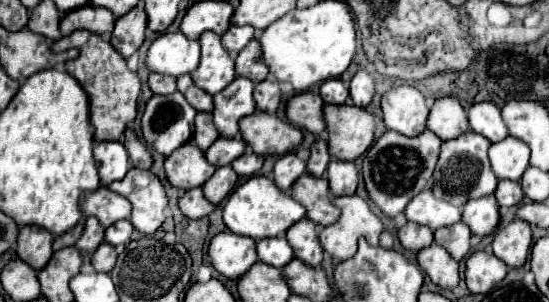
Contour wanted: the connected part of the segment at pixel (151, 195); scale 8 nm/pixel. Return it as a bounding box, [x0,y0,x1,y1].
[109,168,167,234]

